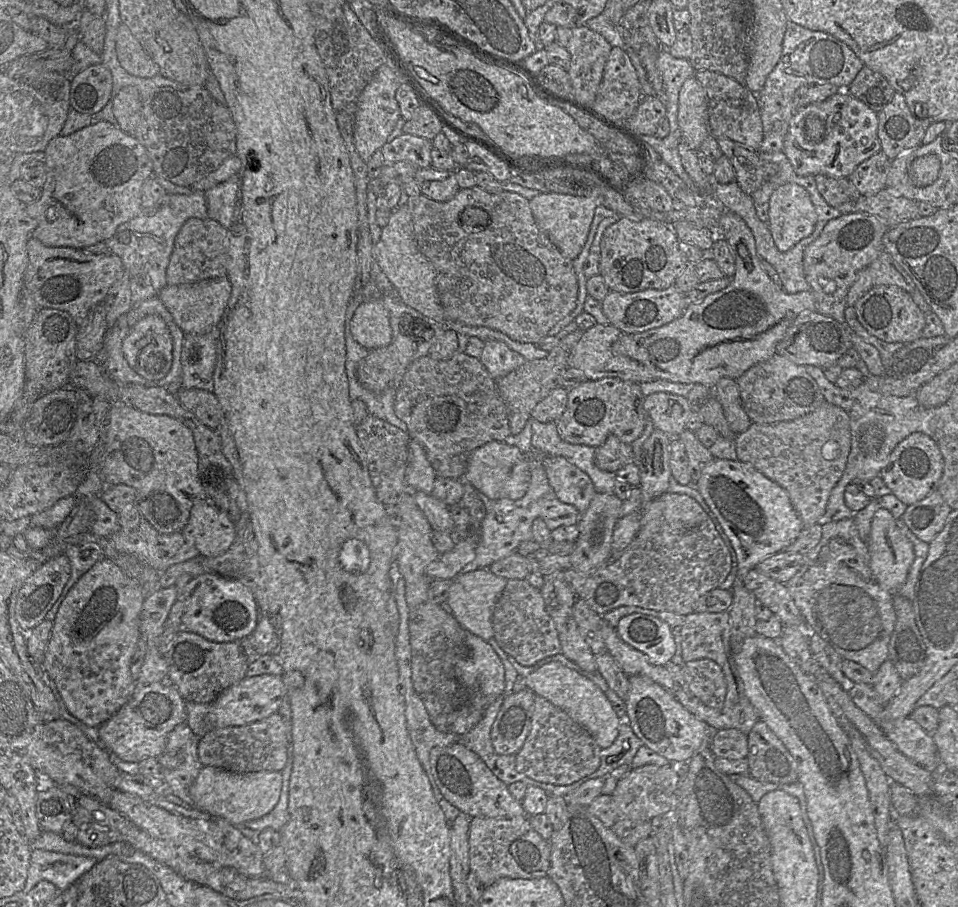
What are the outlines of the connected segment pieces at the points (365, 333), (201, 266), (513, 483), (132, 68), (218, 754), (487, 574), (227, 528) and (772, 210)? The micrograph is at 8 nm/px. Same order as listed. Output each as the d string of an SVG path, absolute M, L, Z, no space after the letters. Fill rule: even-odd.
M384 298L367 300L358 305L350 330L354 340L369 350L390 344L392 329Z
M189 219L178 232L166 272L167 285L182 285L227 276L228 230L212 219Z
M491 441L474 450L469 459L463 480L492 500L521 499L530 484L531 473L528 456L516 446L505 441Z
M125 24L119 25L115 41L118 61L129 74L142 78L159 74L159 66Z
M276 712L267 718L244 725L214 728L205 732L197 743L203 766L213 766L233 773L282 771L287 762L286 726Z
M479 569L459 574L453 579L446 604L459 624L468 632L487 641L494 636L492 616L507 579L494 575L489 569Z
M208 499L195 502L191 509L189 520L183 529L183 534L191 541L201 557L215 557L224 553L235 538L235 523Z
M796 183L780 185L769 201L767 224L776 247L785 252L814 230L817 214L808 191Z

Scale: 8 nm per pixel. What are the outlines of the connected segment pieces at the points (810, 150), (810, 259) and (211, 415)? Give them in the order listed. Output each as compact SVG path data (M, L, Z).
M838 90L824 101L797 109L782 151L798 175L848 177L860 163L881 151L877 114L846 90Z
M845 213L831 219L820 235L805 248L804 274L815 297L818 312L845 323L848 290L857 273L867 268L883 251L883 237L887 230L887 225L875 215Z
M180 388L177 397L182 406L192 412L201 423L213 430L219 429L222 423L222 408L213 392Z

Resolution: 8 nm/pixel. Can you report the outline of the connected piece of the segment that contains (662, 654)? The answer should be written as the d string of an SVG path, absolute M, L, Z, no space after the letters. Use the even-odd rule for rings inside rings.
M629 614L620 619L616 630L625 642L645 654L653 665L666 666L675 654L673 630L658 617Z

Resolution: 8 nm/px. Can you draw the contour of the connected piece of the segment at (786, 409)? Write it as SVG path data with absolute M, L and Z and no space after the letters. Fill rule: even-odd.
M779 353L753 365L735 380L739 387L742 406L753 423L772 424L794 420L812 412L825 401L806 367L790 361Z

